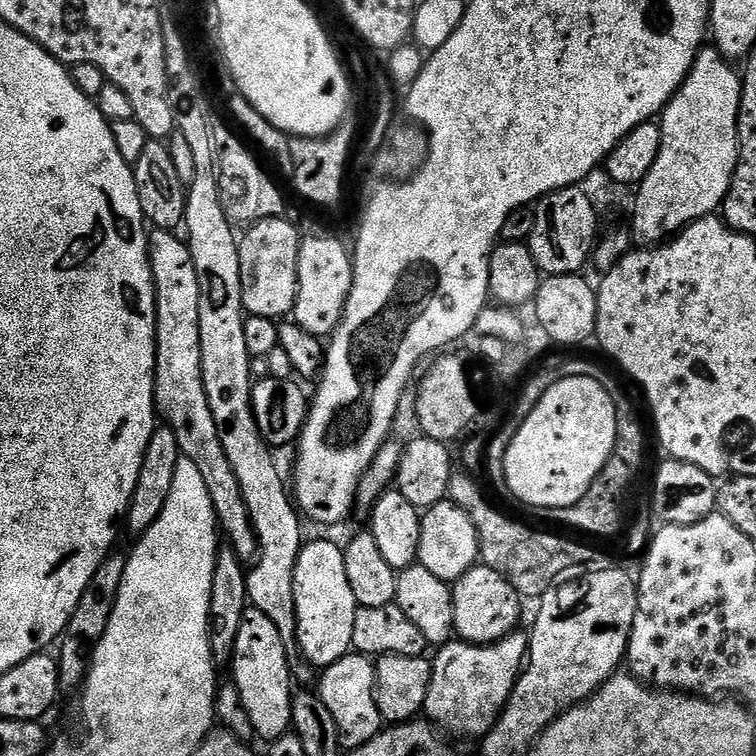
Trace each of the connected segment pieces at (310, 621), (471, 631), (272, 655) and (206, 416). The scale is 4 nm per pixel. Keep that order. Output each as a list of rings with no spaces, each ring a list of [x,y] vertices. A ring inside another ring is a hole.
[[[328,540],[305,543],[296,567],[296,627],[298,645],[317,670],[331,667],[353,651],[358,627],[356,612],[358,605],[346,576],[344,548]]]
[[[477,566],[452,588],[456,602],[456,632],[472,645],[494,645],[517,631],[521,597],[495,567]]]
[[[255,610],[249,611],[237,638],[235,659],[231,671],[236,671],[234,683],[240,692],[242,706],[250,714],[257,737],[262,741],[275,742],[289,735],[293,727],[292,668],[288,665],[289,645],[278,634],[278,626],[266,618],[266,614]]]
[[[156,230],[150,236],[152,281],[156,284],[156,410],[159,419],[174,430],[181,457],[198,466],[198,474],[206,482],[216,510],[219,531],[232,539],[231,550],[247,562],[258,552],[256,531],[242,498],[242,486],[238,484],[234,466],[230,466],[230,458],[226,458],[226,450],[218,438],[218,426],[214,426],[214,414],[210,412],[202,376],[200,279],[192,251],[176,235],[172,230]]]

